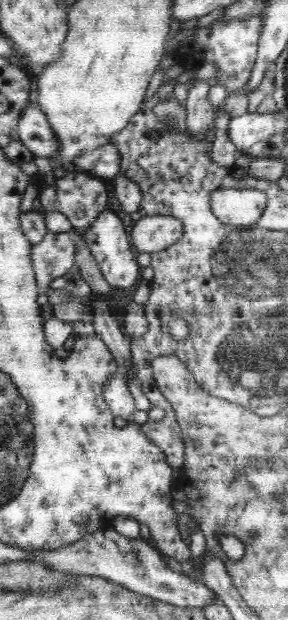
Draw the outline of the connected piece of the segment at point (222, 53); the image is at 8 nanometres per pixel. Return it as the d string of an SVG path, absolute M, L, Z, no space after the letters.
M242 17L241 20L217 19L213 23L205 24L204 27L194 27L192 31L177 32L175 36L168 35L165 40L165 56L174 56L176 61L186 70L201 68L203 64L213 64L217 68L216 84L226 87L230 96L247 95L253 88L246 88L250 79L254 64L257 60L257 50L260 43L261 27L264 26L264 17Z

